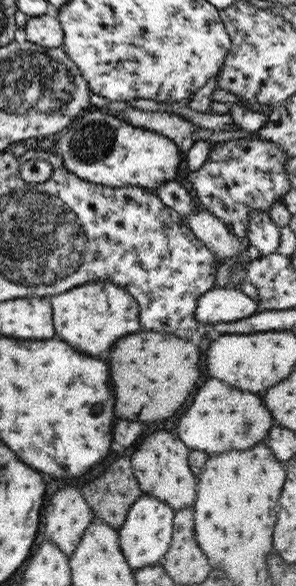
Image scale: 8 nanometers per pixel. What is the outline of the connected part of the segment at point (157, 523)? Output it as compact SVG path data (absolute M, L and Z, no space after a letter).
M142 494L130 505L117 535L124 560L132 570L160 563L171 541L172 523L173 510L157 498Z

